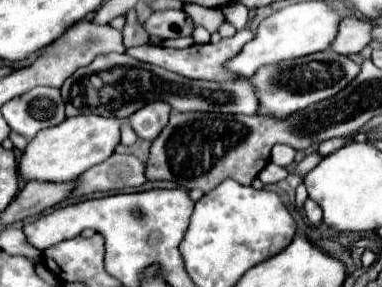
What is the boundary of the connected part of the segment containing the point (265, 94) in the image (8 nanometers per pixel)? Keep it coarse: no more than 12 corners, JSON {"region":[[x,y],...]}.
{"region":[[316,52],[266,66],[258,114],[288,116],[344,90],[360,72]]}

